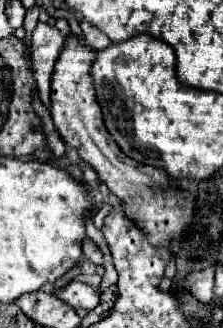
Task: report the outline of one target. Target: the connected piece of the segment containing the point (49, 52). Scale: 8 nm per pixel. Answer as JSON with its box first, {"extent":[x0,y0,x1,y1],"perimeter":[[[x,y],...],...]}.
{"extent":[31,22,65,108],"perimeter":[[[39,22],[33,30],[33,44],[31,44],[31,58],[33,68],[37,70],[37,88],[39,98],[49,108],[49,96],[51,96],[51,76],[55,62],[65,46],[65,36],[57,30],[57,26],[51,26],[47,22]]]}

